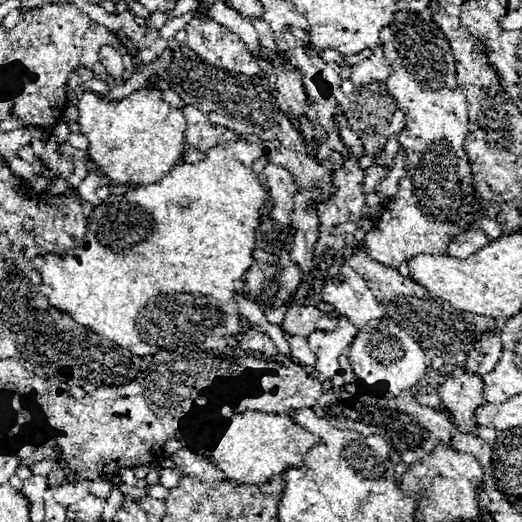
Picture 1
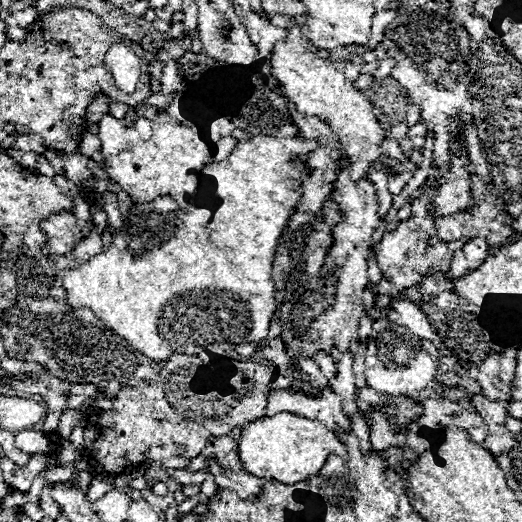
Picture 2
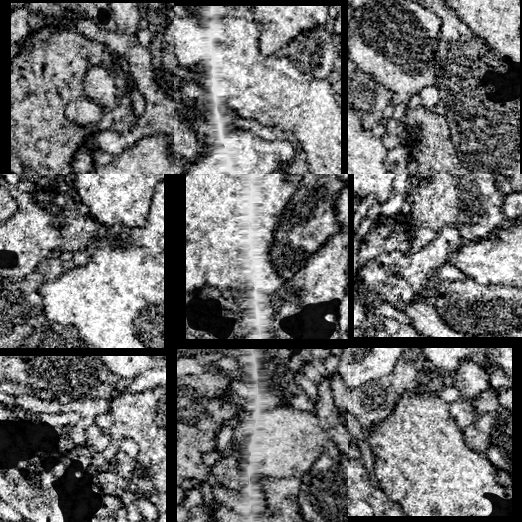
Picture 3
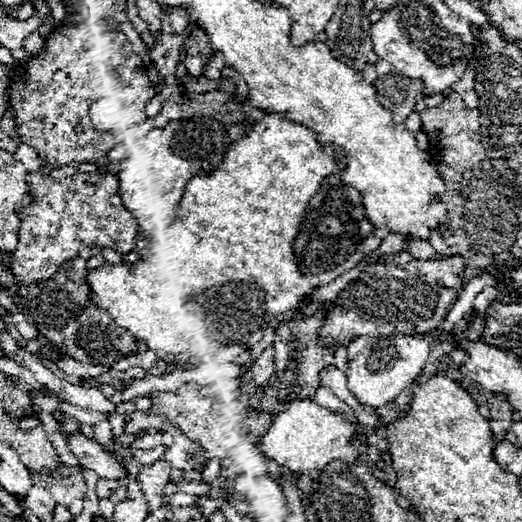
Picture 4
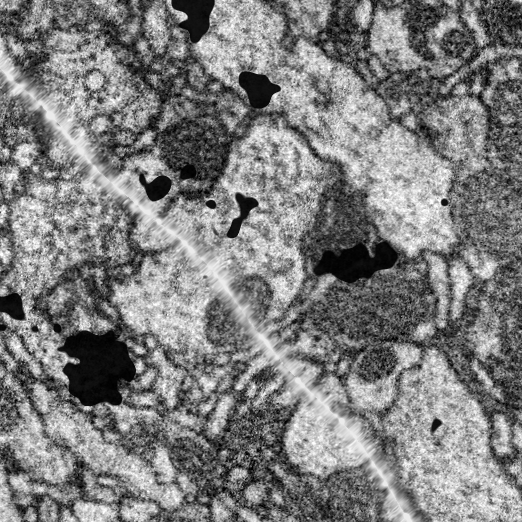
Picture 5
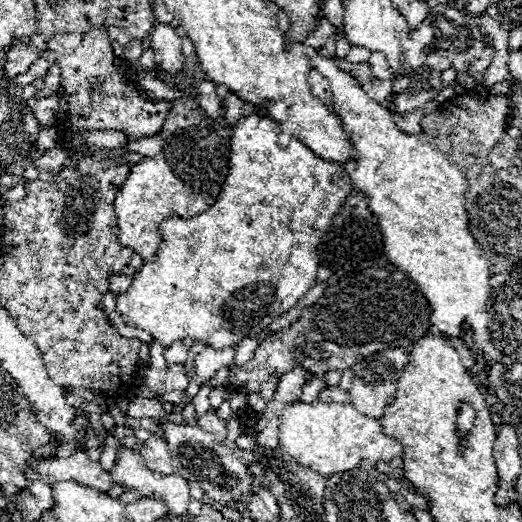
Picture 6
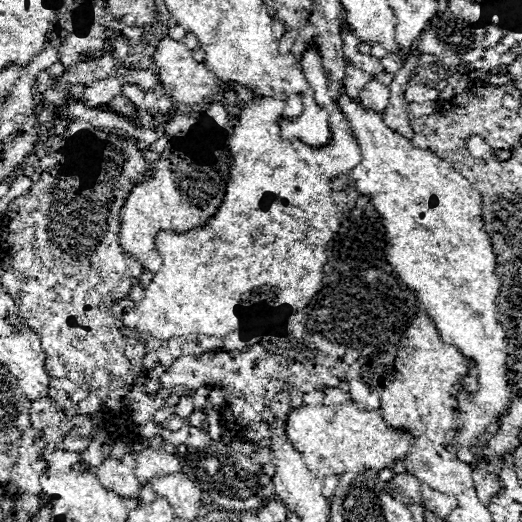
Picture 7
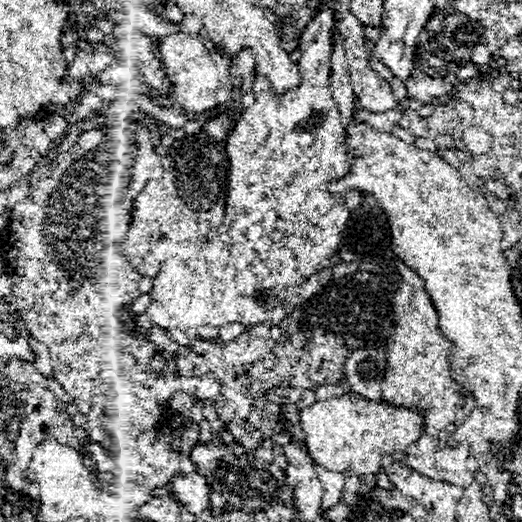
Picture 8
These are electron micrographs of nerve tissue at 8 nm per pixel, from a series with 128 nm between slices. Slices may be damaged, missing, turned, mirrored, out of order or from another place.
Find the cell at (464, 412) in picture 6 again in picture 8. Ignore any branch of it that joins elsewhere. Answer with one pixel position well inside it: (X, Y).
(444, 231)

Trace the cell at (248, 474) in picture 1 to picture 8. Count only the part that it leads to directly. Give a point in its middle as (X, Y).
(348, 433)

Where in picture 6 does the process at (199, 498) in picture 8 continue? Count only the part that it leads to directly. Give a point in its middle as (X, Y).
(130, 470)

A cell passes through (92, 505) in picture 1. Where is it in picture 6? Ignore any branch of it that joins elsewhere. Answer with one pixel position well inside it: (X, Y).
(143, 513)

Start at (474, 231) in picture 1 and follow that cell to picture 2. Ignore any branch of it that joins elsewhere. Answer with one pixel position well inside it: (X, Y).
(475, 253)

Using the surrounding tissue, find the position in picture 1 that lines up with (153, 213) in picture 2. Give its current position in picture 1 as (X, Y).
(137, 210)

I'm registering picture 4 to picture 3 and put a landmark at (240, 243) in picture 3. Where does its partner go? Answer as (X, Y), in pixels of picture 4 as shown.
(248, 241)

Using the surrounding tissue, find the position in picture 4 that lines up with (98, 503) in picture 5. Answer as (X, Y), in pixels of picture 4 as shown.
(97, 504)

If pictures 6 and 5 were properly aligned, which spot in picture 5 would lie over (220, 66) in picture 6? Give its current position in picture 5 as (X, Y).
(217, 63)

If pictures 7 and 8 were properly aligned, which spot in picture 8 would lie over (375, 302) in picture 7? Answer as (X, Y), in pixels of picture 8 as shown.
(375, 297)

